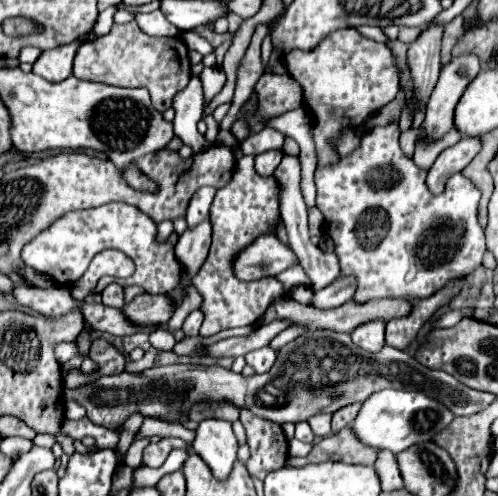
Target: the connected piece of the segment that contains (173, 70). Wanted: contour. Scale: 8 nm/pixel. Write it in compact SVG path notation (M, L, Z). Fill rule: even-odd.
M136 22L130 24L114 24L110 34L94 40L94 42L84 42L76 56L74 56L74 76L80 80L90 80L90 82L102 82L110 86L122 86L122 88L146 88L150 92L152 104L158 112L164 112L172 106L172 96L180 92L188 80L190 80L190 60L188 60L188 50L182 38L154 38L144 32L140 32Z

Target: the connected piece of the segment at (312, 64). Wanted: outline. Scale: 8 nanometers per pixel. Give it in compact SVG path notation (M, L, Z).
M344 28L328 34L312 50L290 50L286 56L290 76L302 86L304 104L314 116L314 144L318 150L318 164L332 164L338 160L334 140L344 128L360 126L370 114L392 102L400 88L400 68L386 44L360 36L354 28Z

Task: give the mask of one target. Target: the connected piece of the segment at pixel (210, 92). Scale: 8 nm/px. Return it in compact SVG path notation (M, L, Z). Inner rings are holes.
M220 66L204 68L202 74L200 74L200 80L202 80L202 86L204 86L206 102L210 102L222 90L222 86L226 82L226 74L224 74L224 70L220 70Z

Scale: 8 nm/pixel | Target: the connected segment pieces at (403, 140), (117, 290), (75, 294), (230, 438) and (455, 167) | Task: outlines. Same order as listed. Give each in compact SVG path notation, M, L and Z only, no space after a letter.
M412 128L412 130L408 130L408 132L404 132L404 134L400 136L400 146L402 146L404 154L412 156L414 144L422 138L422 134L424 134L424 132L420 132L420 128Z
M110 284L110 286L102 292L102 304L104 304L104 306L112 306L112 308L124 306L122 286L120 286L120 284Z
M104 250L94 256L94 260L90 262L90 268L84 272L80 282L76 282L70 288L70 294L76 300L84 300L84 298L88 298L88 292L96 286L96 282L102 276L126 278L132 272L134 272L134 268L132 268L132 260L128 256L124 256L122 252L116 252L116 250Z
M204 420L196 428L196 438L192 442L194 452L210 466L218 480L228 478L232 464L236 462L238 440L232 432L232 424L224 420Z
M466 136L456 146L446 148L434 162L434 166L428 172L428 188L432 194L440 194L444 190L444 184L452 172L462 172L466 164L482 150L480 136Z

